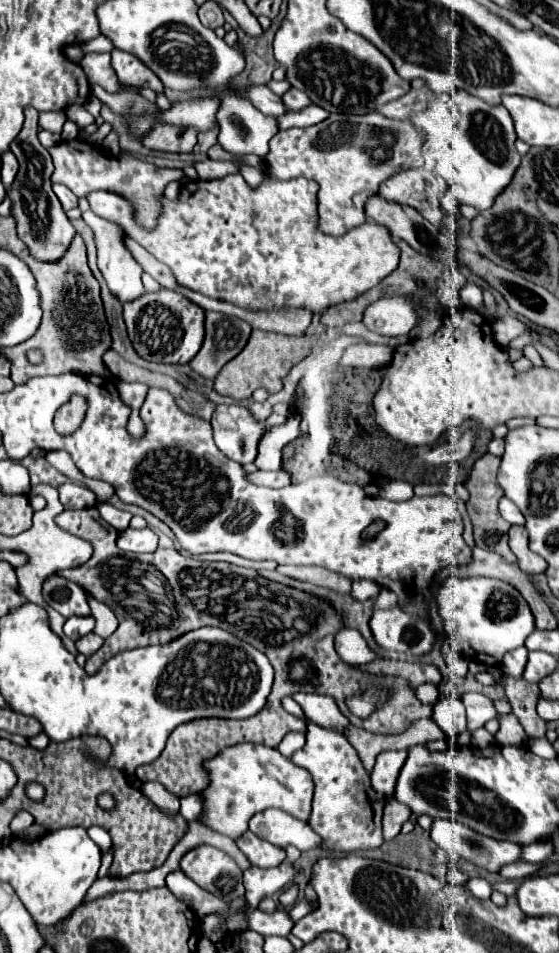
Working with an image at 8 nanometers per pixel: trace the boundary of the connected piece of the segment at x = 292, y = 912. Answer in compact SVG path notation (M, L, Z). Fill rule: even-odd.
M299 901L299 903L295 903L287 913L289 913L289 917L291 917L293 921L297 921L297 919L305 917L309 911L311 911L311 905L309 905L307 901Z

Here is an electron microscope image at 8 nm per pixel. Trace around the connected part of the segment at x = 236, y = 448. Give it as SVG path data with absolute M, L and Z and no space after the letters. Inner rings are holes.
M217 405L211 419L213 439L229 459L249 465L257 455L257 441L263 435L263 429L283 421L283 415L273 413L265 423L259 423L241 405Z

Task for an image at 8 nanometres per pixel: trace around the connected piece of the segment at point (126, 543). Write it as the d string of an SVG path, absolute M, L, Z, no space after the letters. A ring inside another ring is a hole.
M145 527L145 529L125 529L121 531L119 539L117 539L117 545L123 549L123 551L133 551L133 553L151 553L157 549L157 535Z

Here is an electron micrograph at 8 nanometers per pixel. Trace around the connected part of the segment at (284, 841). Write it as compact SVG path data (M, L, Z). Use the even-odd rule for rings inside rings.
M267 809L253 815L249 821L249 831L277 847L295 845L299 851L307 851L319 845L319 837L315 837L313 829L305 821L277 809Z

